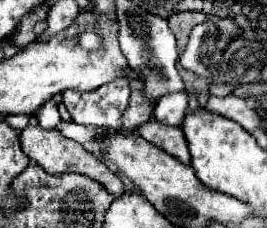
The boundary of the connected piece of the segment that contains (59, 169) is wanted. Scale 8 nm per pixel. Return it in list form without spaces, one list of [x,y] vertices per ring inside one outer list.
[[[28,125],[22,133],[20,133],[20,143],[22,143],[22,151],[36,161],[46,173],[52,175],[60,175],[60,173],[80,173],[86,177],[92,177],[94,181],[100,181],[100,185],[104,185],[108,189],[108,193],[112,193],[114,197],[122,197],[124,195],[124,183],[118,175],[114,175],[100,159],[96,159],[90,151],[86,151],[80,143],[66,139],[58,129],[42,129],[38,125]]]

